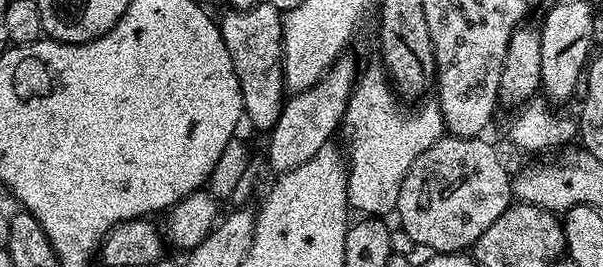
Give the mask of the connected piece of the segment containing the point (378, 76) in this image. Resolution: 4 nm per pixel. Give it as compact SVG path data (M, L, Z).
M376 63L359 74L342 124L348 162L348 203L355 212L356 209L360 212L357 214L391 214L414 159L445 136L439 104L427 101L421 109L408 109L404 113L383 64Z

